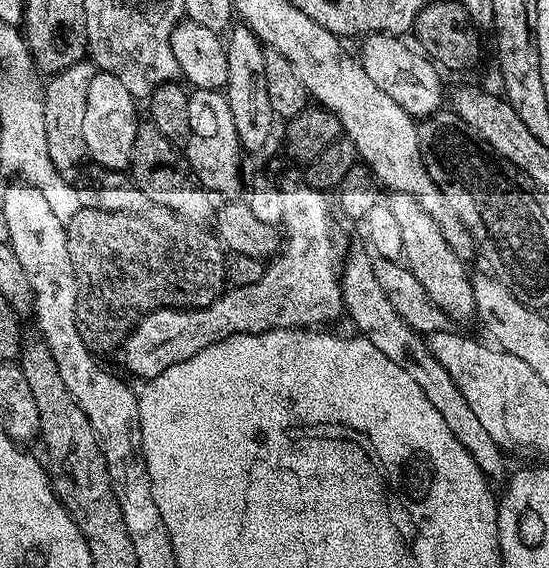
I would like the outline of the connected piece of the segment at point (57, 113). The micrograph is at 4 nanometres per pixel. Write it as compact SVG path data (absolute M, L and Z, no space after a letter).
M84 59L73 67L54 74L42 90L45 130L49 157L60 171L78 170L87 157L85 147L85 107L89 99L89 83L95 78L97 66L94 61Z

